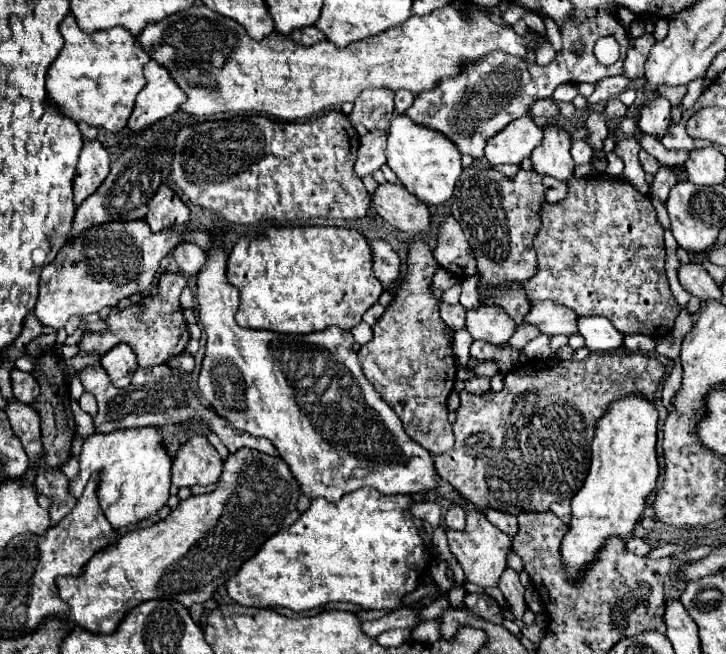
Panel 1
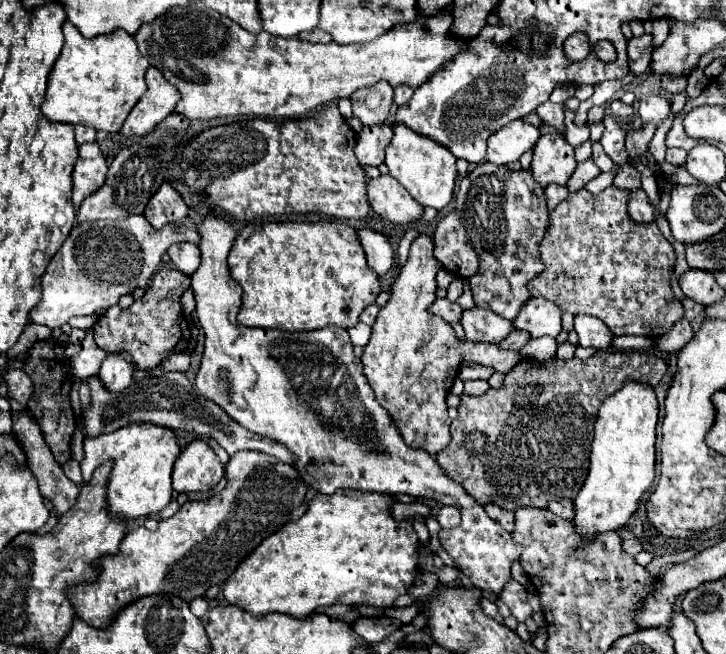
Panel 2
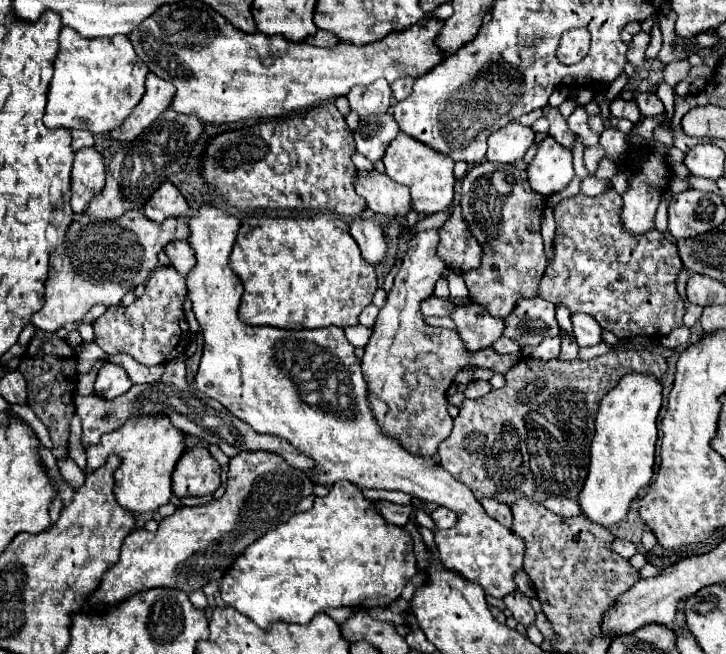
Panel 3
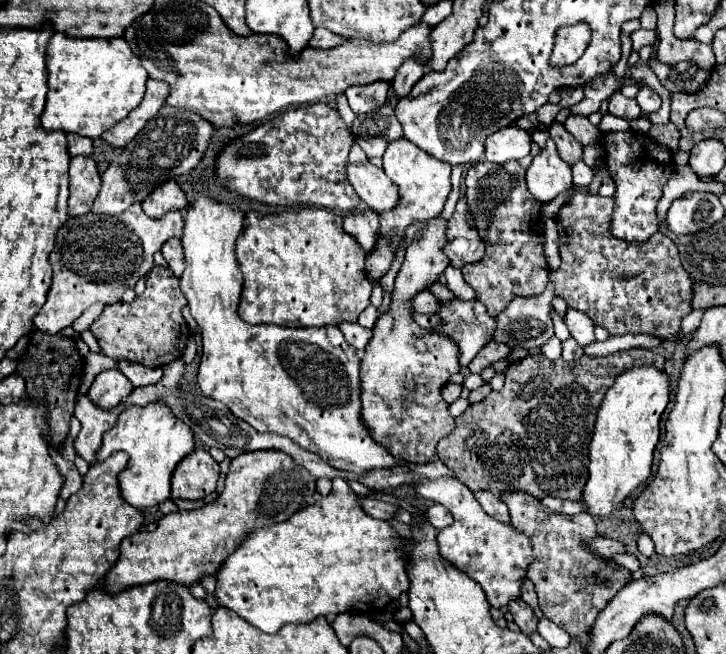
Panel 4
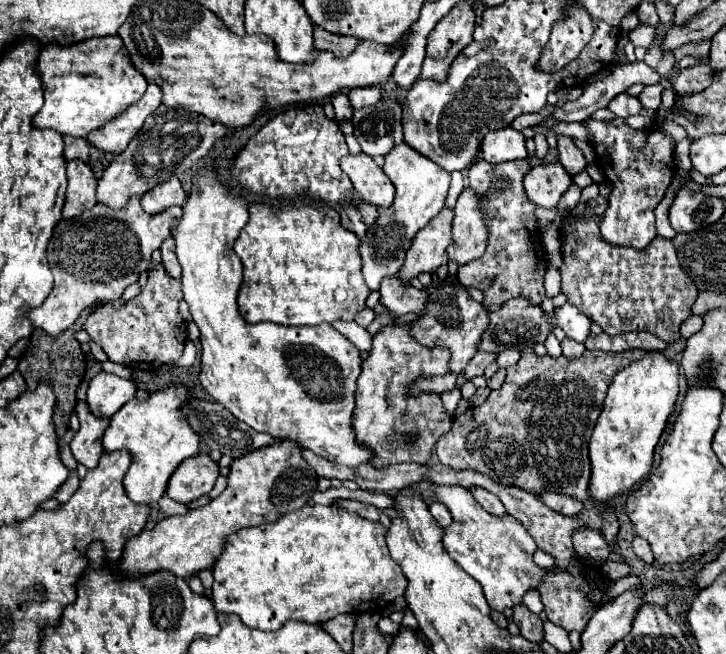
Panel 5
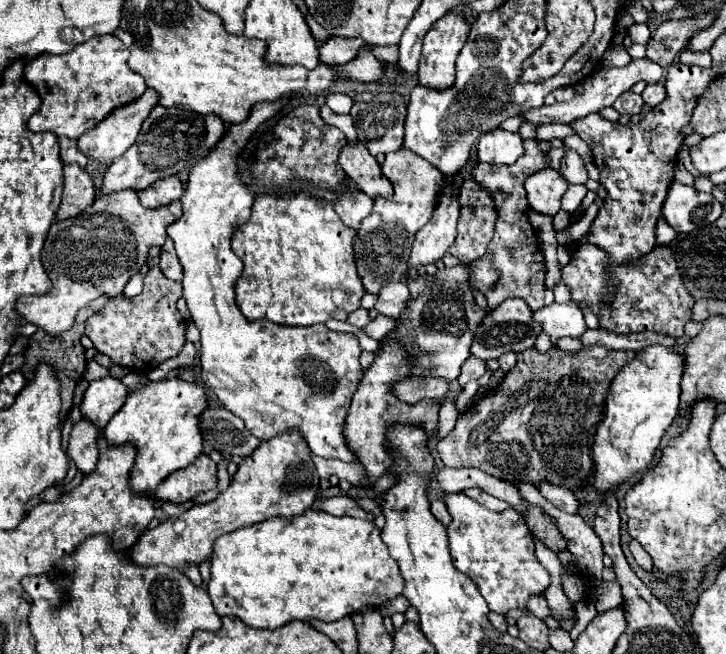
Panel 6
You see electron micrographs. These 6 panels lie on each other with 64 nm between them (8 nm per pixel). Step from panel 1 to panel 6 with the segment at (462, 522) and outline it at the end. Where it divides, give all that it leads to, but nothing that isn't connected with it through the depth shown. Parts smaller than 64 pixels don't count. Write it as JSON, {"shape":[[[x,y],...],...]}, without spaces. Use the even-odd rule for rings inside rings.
{"shape":[[[434,500],[432,502],[432,506],[430,506],[430,510],[432,510],[432,514],[444,524],[444,526],[448,526],[450,524],[450,514],[448,514],[448,510],[446,510],[446,504],[442,502],[442,500]]]}

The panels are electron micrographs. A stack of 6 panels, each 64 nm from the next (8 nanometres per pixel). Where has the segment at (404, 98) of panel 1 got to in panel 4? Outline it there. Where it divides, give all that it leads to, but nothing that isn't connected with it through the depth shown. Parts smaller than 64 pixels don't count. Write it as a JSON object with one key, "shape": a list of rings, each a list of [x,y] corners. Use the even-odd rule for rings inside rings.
{"shape":[[[406,60],[406,62],[398,68],[398,72],[396,72],[394,80],[392,80],[392,90],[394,90],[394,94],[396,94],[398,98],[408,96],[408,92],[410,92],[412,86],[414,86],[414,82],[416,82],[422,74],[424,74],[424,66],[422,66],[422,64],[418,64],[416,60]]]}

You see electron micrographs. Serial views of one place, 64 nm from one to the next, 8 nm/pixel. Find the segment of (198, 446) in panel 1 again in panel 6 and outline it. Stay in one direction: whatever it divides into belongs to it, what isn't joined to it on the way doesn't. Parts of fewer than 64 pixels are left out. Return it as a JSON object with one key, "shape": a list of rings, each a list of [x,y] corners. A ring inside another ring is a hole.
{"shape":[[[202,454],[194,462],[190,462],[186,468],[180,468],[172,472],[164,484],[158,488],[156,498],[158,500],[170,500],[170,502],[188,502],[200,492],[208,492],[216,488],[216,464]]]}

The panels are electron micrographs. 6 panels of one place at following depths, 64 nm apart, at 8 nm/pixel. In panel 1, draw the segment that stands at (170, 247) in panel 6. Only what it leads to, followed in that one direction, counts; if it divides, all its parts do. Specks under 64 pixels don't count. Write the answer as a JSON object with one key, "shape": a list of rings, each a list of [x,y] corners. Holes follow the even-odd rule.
{"shape":[[[184,242],[174,248],[174,260],[184,274],[196,276],[196,272],[200,272],[202,266],[206,264],[206,252],[196,244]]]}

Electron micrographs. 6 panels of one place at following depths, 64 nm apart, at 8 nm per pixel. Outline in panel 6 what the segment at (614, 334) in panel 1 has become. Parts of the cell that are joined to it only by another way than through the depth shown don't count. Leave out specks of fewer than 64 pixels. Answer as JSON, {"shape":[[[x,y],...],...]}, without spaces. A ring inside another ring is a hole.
{"shape":[[[550,304],[540,308],[538,312],[534,312],[534,320],[542,324],[546,334],[556,334],[556,338],[562,336],[570,336],[570,338],[580,338],[586,332],[586,320],[582,310],[572,304]]]}

